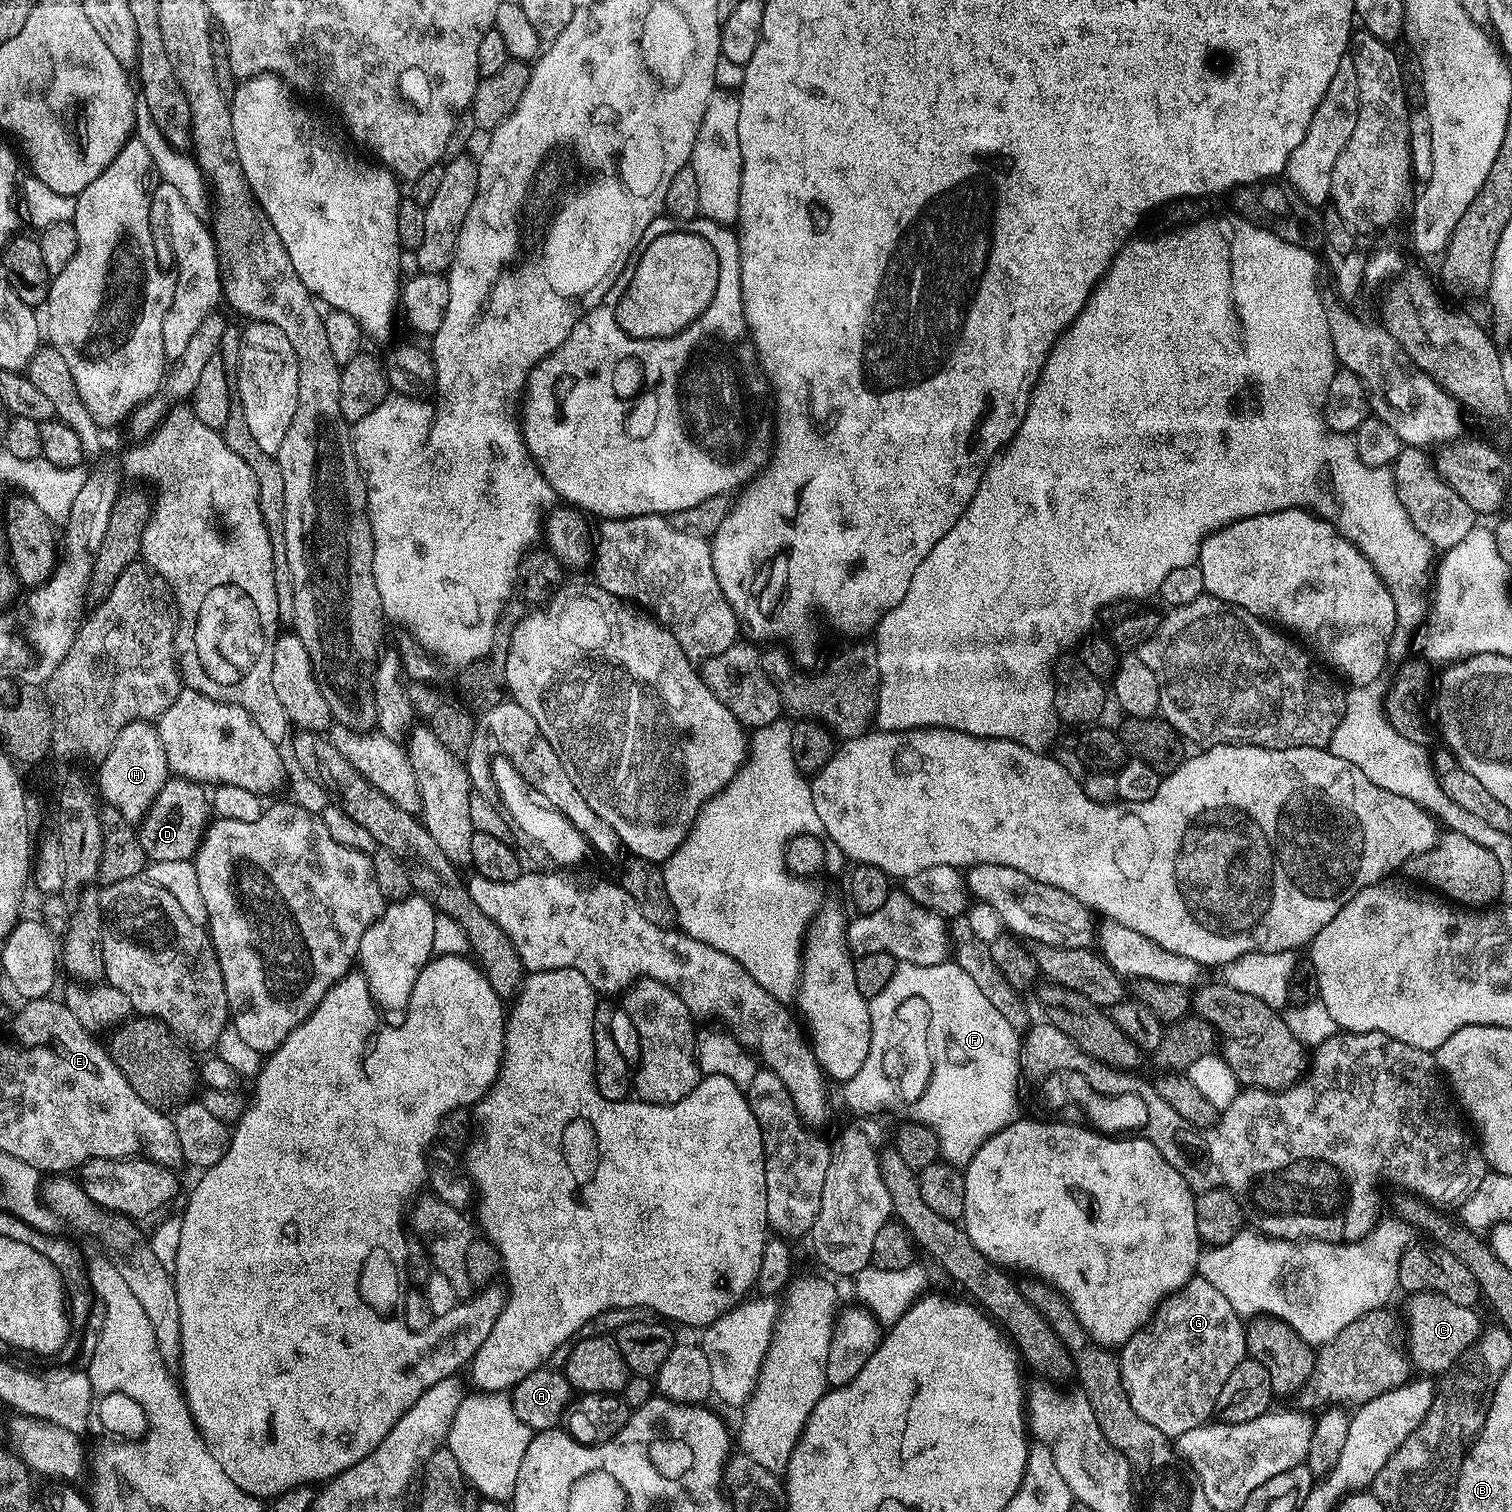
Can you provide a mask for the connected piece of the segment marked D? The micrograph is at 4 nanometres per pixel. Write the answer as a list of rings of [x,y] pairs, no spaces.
[[[170,778],[156,795],[156,803],[152,805],[144,819],[139,821],[138,831],[142,850],[147,854],[149,861],[192,860],[196,851],[200,849],[200,841],[208,831],[209,823],[209,793],[194,780]]]

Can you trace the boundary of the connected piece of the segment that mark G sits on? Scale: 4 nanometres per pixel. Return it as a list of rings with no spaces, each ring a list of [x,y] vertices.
[[[1198,1275],[1188,1280],[1119,1349],[1120,1378],[1138,1418],[1169,1438],[1209,1423],[1226,1378],[1246,1358],[1245,1331],[1245,1321],[1219,1290]]]

